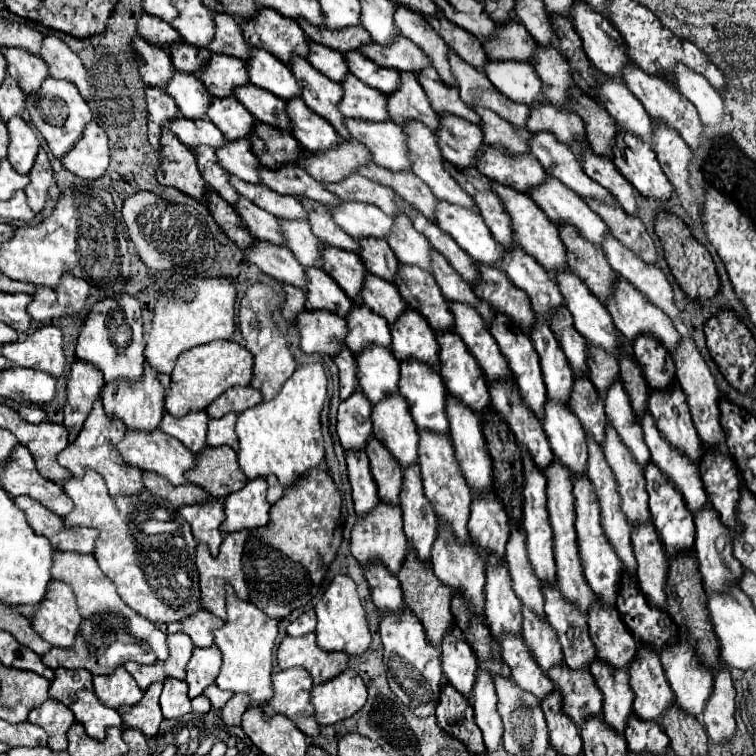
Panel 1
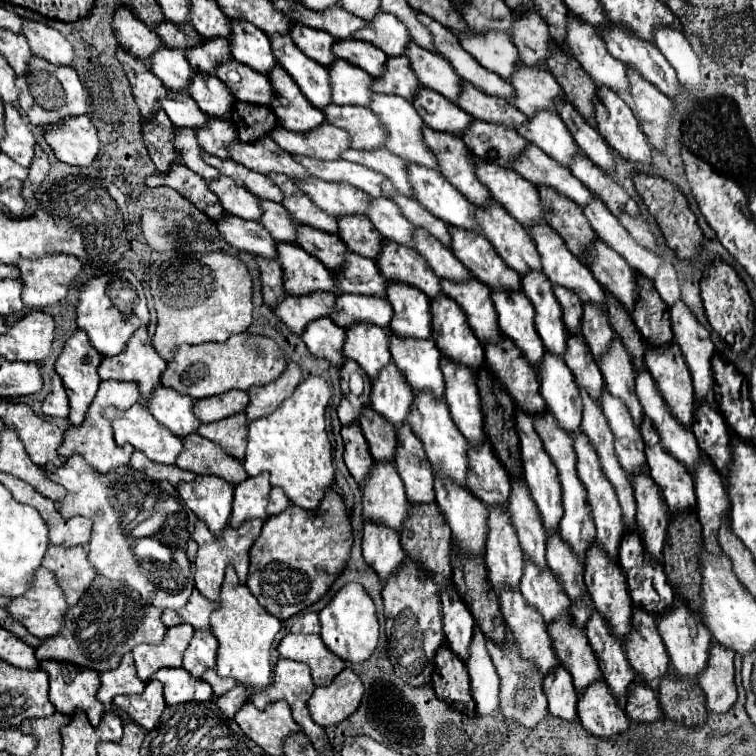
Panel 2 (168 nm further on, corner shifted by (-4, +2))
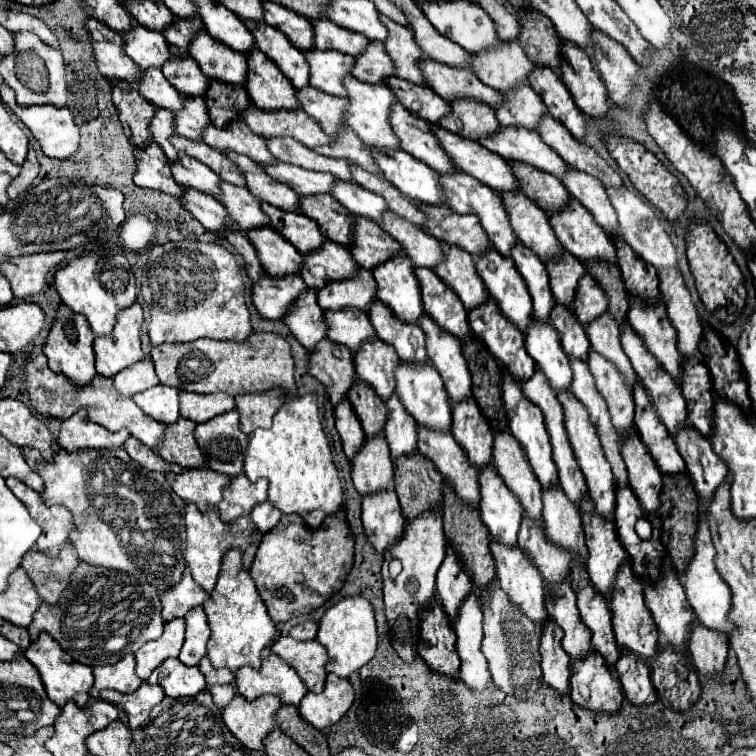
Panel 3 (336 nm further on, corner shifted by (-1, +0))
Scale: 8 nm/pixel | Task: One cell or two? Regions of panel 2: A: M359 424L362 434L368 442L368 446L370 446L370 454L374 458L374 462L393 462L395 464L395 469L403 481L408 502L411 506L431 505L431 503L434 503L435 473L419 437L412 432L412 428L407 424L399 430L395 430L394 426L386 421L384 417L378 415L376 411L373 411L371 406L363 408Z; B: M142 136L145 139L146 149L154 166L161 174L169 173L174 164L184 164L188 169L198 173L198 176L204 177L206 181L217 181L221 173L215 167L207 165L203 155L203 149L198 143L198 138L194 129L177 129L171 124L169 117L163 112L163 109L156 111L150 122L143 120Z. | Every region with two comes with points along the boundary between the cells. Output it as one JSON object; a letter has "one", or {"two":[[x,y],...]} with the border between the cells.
{"A":{"two":[[397,430],[396,446],[394,462]]},"B":{"two":[[175,128],[173,143],[179,152],[180,162]]}}

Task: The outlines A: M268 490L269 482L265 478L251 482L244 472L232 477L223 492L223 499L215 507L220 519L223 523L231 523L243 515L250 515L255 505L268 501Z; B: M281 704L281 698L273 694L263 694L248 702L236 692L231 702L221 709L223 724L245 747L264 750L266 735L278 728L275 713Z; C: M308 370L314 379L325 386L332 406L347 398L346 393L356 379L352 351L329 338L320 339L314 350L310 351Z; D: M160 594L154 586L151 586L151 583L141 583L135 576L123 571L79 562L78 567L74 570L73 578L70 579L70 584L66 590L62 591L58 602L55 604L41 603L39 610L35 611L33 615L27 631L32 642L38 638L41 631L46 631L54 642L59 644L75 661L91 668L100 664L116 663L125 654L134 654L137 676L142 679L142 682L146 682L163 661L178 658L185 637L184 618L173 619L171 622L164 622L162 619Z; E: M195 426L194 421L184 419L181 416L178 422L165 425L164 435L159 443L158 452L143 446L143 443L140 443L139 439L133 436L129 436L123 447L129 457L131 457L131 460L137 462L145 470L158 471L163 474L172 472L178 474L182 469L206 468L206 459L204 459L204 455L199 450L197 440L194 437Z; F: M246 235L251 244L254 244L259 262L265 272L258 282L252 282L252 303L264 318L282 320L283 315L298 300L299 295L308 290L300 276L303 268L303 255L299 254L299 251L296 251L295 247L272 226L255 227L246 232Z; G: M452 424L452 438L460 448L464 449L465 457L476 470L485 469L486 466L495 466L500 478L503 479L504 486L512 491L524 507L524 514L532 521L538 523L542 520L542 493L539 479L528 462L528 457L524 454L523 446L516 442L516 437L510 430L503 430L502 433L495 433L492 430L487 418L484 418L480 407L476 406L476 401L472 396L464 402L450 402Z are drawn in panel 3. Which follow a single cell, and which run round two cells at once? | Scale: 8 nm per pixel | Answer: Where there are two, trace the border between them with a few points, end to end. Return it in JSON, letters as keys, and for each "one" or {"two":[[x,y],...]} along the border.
{"A":"one","B":"one","C":"one","D":{"two":[[164,622],[162,632],[156,638],[147,640],[133,653]]},"E":{"two":[[157,453],[167,461],[176,462],[182,468]]},"F":{"two":[[265,273],[272,277],[283,277],[290,273],[299,274]]},"G":{"two":[[495,433],[493,435],[491,453],[493,464]]}}

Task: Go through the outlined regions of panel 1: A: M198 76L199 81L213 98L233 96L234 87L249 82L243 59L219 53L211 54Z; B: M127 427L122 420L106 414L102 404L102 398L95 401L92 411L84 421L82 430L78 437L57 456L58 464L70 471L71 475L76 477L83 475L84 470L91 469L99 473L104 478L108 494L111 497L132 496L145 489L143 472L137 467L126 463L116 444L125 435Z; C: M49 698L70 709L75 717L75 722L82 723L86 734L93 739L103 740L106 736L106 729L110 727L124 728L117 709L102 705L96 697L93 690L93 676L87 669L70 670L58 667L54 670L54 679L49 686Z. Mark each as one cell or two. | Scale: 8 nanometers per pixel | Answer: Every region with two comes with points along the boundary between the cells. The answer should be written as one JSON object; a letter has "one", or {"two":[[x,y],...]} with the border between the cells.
{"A":"one","B":"one","C":"one"}

